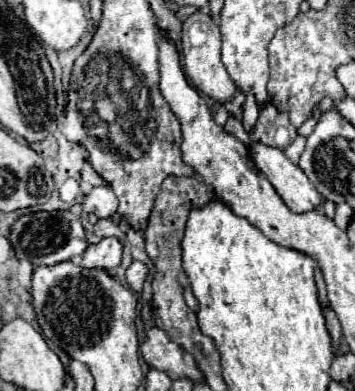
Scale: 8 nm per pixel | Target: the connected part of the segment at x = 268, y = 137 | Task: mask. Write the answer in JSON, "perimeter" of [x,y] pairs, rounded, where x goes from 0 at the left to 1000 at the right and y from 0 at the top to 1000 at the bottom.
{"perimeter":[[[749,258],[738,274],[732,274],[732,294],[727,294],[727,309],[715,320],[715,330],[699,340],[704,355],[715,361],[738,361],[749,371],[772,371],[777,376],[777,361],[772,361],[772,345],[777,335],[800,325],[811,340],[817,340],[817,361],[834,355],[834,325],[817,315],[811,304],[811,289],[783,279],[766,258]]]}

